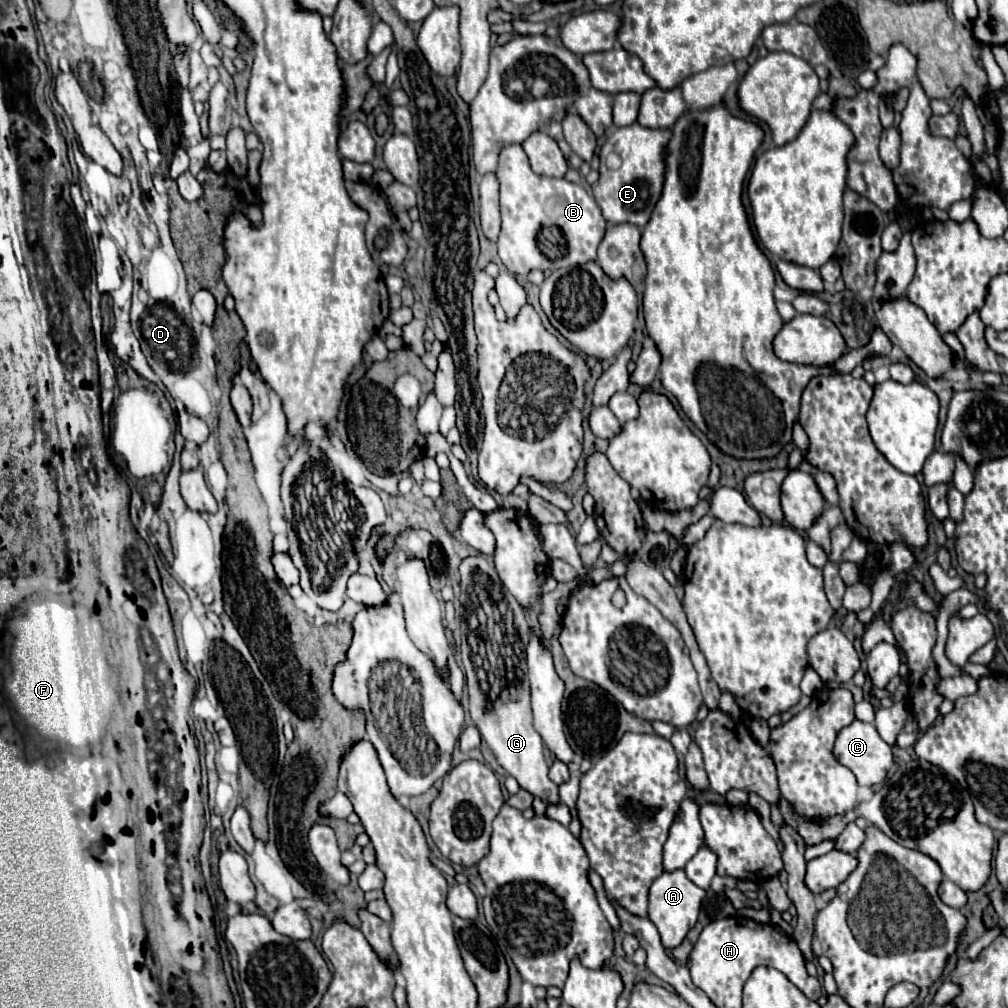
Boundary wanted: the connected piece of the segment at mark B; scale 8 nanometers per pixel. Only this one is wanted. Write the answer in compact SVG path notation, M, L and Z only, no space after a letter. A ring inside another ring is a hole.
M520 144L502 150L496 174L500 180L502 212L498 256L510 274L526 276L534 268L558 270L596 260L596 248L608 222L596 200L580 184L534 174Z

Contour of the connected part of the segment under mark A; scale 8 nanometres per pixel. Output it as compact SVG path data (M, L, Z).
M676 870L676 872L664 872L650 888L650 906L648 906L648 918L652 920L652 924L658 928L660 938L662 938L662 946L666 950L672 950L676 946L682 944L682 940L686 938L688 930L694 928L696 920L698 920L698 910L700 910L700 902L704 898L704 890L694 886L694 882L690 882L684 874L684 870Z

